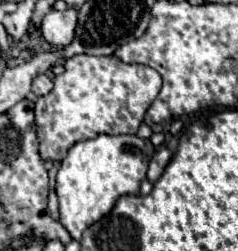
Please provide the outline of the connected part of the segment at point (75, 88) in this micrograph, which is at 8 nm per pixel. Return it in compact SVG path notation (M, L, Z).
M76 55L66 59L64 75L54 79L54 89L36 99L36 127L42 159L60 161L68 149L96 135L136 133L152 101L156 99L162 77L146 65L128 65L116 57Z

